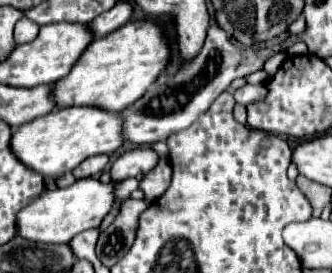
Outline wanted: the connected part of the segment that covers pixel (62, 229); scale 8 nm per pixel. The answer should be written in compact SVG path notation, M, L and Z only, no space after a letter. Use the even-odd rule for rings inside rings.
M97 178L77 180L69 188L45 190L39 198L35 198L21 212L17 212L17 236L47 244L71 242L71 238L77 236L79 232L99 226L105 214L111 210L111 206L113 206L113 182L101 184Z

